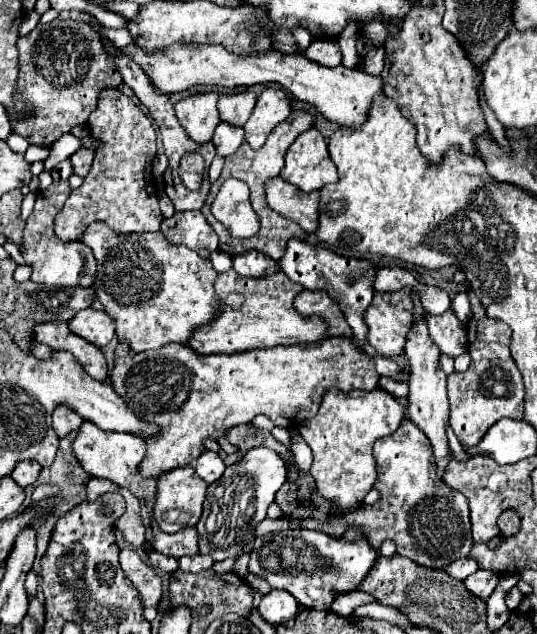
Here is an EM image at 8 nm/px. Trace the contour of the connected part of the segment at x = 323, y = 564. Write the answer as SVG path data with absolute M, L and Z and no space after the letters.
M281 530L253 540L253 552L249 560L249 574L263 578L271 588L287 590L299 604L315 610L329 610L337 592L351 592L357 582L365 578L369 566L377 560L377 552L369 542L343 542L325 532L315 530Z

